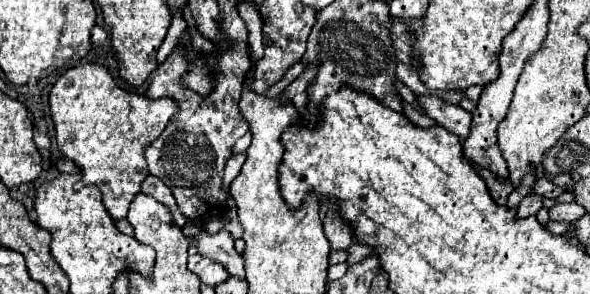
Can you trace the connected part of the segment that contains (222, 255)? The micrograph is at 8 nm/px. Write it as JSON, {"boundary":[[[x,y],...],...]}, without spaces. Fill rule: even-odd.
{"boundary":[[[221,228],[215,234],[209,234],[205,230],[201,230],[197,236],[193,236],[195,244],[197,244],[197,252],[201,256],[213,258],[217,262],[221,262],[227,272],[235,278],[243,278],[245,270],[243,270],[243,258],[239,252],[235,252],[233,248],[233,238],[229,234],[229,230]]]}

